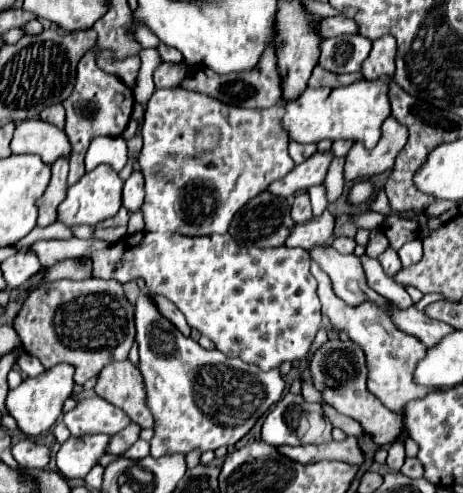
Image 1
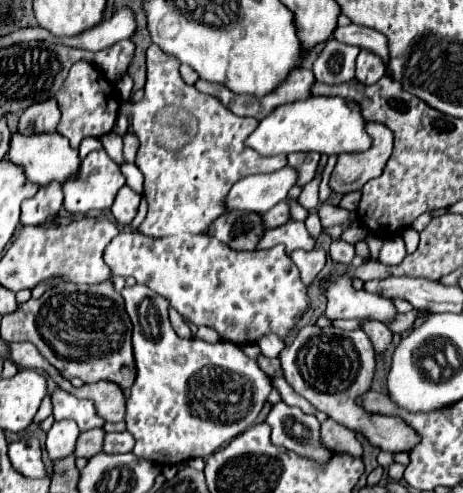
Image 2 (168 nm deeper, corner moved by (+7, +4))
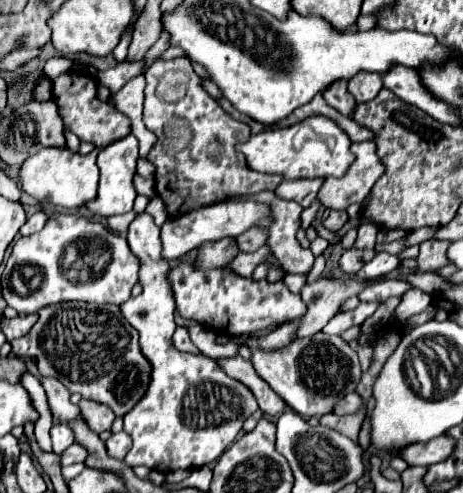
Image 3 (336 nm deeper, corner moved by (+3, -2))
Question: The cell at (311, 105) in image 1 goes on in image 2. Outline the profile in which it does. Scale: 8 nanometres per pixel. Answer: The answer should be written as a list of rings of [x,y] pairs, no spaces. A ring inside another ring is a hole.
[[[307,97],[307,99],[299,99],[287,105],[279,105],[273,109],[273,113],[269,113],[259,127],[249,135],[247,145],[253,147],[257,153],[261,155],[287,155],[293,151],[317,151],[317,153],[347,153],[347,151],[365,151],[371,147],[371,137],[365,131],[365,117],[361,115],[361,105],[359,103],[351,103],[343,97]]]

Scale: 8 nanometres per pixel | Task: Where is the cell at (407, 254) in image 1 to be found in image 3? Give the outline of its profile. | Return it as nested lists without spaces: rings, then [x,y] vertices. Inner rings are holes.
[[[377,253],[373,261],[369,261],[357,275],[361,279],[375,279],[375,277],[381,277],[381,275],[387,275],[391,273],[393,269],[399,267],[399,259],[397,255],[391,255],[391,253]]]

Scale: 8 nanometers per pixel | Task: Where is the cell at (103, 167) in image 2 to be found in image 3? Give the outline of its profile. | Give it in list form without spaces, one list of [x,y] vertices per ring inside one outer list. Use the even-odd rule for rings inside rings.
[[[127,135],[115,143],[111,143],[109,147],[101,149],[97,155],[97,167],[99,167],[99,193],[97,199],[93,203],[89,203],[89,211],[95,215],[121,215],[133,209],[137,191],[133,185],[133,177],[137,173],[137,159],[139,159],[139,141],[135,139],[135,135]]]

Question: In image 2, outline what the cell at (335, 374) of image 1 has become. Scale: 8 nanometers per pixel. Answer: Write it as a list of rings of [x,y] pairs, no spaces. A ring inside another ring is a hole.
[[[305,325],[281,351],[279,359],[287,383],[301,397],[311,401],[319,411],[327,413],[329,419],[349,427],[355,433],[365,435],[367,441],[381,451],[409,451],[419,441],[417,433],[401,417],[369,413],[367,409],[357,405],[357,399],[363,393],[371,391],[371,381],[375,375],[375,353],[369,337],[361,329],[343,331],[335,327]]]

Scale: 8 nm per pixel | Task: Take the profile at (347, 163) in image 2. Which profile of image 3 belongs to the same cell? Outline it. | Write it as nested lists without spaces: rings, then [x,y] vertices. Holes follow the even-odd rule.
[[[373,141],[353,143],[351,153],[355,161],[349,171],[343,177],[323,181],[317,193],[323,209],[347,209],[351,203],[363,203],[375,181],[383,175],[383,165],[377,159]]]

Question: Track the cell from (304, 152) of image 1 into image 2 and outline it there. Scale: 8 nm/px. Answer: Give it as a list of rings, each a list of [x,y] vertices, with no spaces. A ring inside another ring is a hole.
[[[313,151],[311,153],[289,153],[287,161],[289,161],[287,163],[289,167],[295,167],[301,173],[297,185],[307,185],[315,175],[315,167],[319,163],[319,155],[313,153]]]

